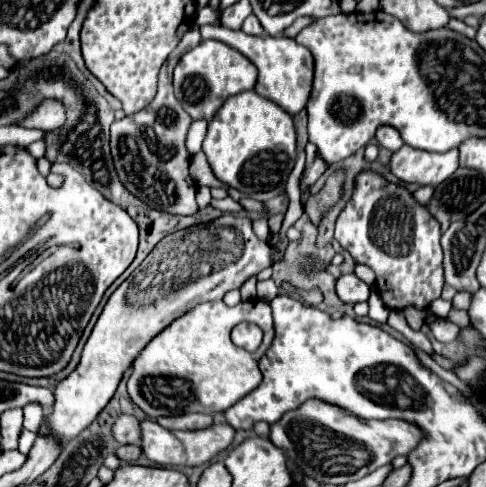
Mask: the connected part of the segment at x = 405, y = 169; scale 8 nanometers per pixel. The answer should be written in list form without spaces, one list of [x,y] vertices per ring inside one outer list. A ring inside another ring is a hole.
[[[402,146],[394,152],[390,160],[390,170],[404,182],[414,182],[420,186],[436,186],[448,180],[452,172],[458,168],[458,150],[450,150],[444,154],[424,152],[410,146]]]

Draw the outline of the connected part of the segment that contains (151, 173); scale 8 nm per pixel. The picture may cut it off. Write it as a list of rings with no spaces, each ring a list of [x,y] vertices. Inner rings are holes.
[[[194,24],[182,36],[180,44],[168,58],[168,62],[162,66],[160,72],[160,86],[156,98],[140,112],[130,114],[122,120],[116,120],[112,124],[112,158],[114,166],[118,170],[120,182],[142,202],[148,206],[168,212],[168,214],[180,214],[180,216],[192,216],[198,212],[196,204],[196,184],[190,180],[188,166],[190,166],[190,152],[186,148],[186,134],[192,124],[192,118],[184,112],[180,102],[174,98],[172,92],[173,69],[180,58],[201,42],[200,28]],[[148,122],[150,122],[150,142],[148,142]]]

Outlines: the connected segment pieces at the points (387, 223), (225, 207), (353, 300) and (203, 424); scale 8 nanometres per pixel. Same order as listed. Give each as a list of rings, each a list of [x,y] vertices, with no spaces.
[[[362,170],[354,180],[354,192],[346,202],[344,210],[336,220],[334,238],[342,250],[350,252],[352,258],[360,264],[366,264],[376,274],[376,290],[384,304],[390,310],[404,310],[414,304],[416,308],[428,308],[436,300],[444,286],[444,268],[442,268],[442,248],[440,248],[440,224],[432,220],[428,206],[414,200],[412,192],[400,184],[388,184],[378,172]]]
[[[230,196],[224,198],[224,200],[212,200],[212,206],[226,212],[226,214],[242,214],[244,212],[244,206],[238,204],[236,200],[232,200]]]
[[[344,274],[336,282],[336,294],[346,304],[358,304],[358,302],[366,302],[368,300],[370,286],[364,284],[354,274]]]
[[[184,414],[184,416],[158,418],[158,424],[168,430],[198,430],[198,428],[208,428],[212,422],[214,420],[208,414]]]

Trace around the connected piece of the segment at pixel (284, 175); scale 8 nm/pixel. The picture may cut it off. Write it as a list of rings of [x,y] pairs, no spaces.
[[[254,90],[240,92],[228,98],[208,124],[202,150],[208,164],[214,166],[214,176],[228,186],[244,194],[274,190],[286,184],[296,162],[296,130],[292,116]]]

